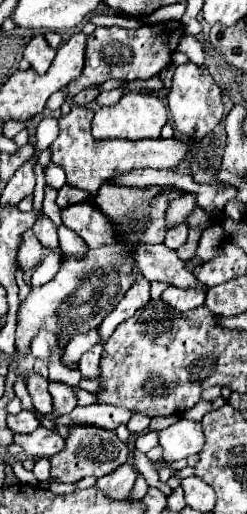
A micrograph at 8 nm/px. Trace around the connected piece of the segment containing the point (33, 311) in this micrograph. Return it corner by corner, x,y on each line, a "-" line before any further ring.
130,243
120,245
120,247
102,247
102,249
90,249
84,259
74,263
64,261
60,271
52,281
48,281
42,287
33,287
28,293
28,297
18,305
18,323
16,323
16,355
20,359
30,355
30,343
38,335
38,331
46,329
52,333
64,333
64,335
78,335
78,333
88,333
90,329
96,329
102,319
118,305
122,295
128,291
128,287
134,281
134,261
130,257

